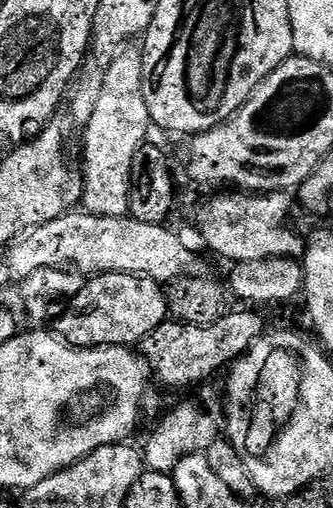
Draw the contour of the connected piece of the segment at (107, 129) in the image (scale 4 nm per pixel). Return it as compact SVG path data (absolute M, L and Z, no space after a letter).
M127 47L119 53L116 60L112 63L112 67L108 67L108 75L104 79L104 91L100 91L100 99L96 102L96 111L92 111L92 119L84 126L86 133L86 150L83 151L82 157L86 160L84 164L84 184L82 187L81 204L84 206L85 212L95 213L101 217L125 217L130 212L130 176L132 175L132 163L136 151L141 145L147 144L148 137L146 132L152 129L152 122L148 115L148 103L144 103L144 91L142 90L142 54L137 48Z

